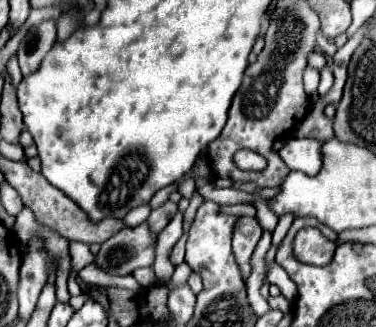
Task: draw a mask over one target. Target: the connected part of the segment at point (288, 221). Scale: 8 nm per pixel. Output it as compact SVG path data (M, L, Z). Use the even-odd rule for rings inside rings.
M286 214L279 218L277 226L272 233L272 244L279 245L282 242L294 219L292 214Z

